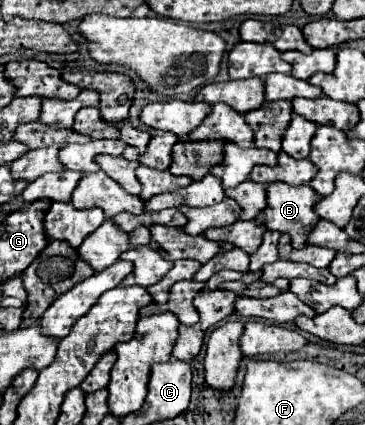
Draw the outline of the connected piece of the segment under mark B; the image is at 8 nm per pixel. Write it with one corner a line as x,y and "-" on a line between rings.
272,182
272,184
268,184
266,192
268,192
268,206
266,206
266,210
262,210
256,216
256,222
268,226
270,230
288,234
292,238
292,246
294,248
304,248
310,232
314,230
314,226
320,220
320,216
314,212
314,204
322,196
318,192
314,192
314,188
310,188
308,184
292,186
292,184
284,184
284,182

